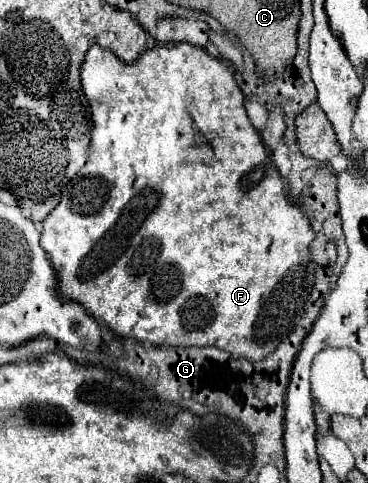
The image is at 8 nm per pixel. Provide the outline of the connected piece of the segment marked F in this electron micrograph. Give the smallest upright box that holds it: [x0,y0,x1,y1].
[42,42,316,360]

